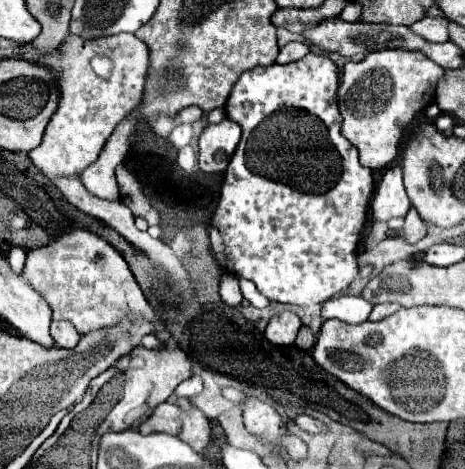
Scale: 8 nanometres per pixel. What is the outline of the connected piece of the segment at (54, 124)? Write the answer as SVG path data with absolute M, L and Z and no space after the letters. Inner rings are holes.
M70 34L56 54L48 54L48 58L38 58L34 62L48 66L52 74L56 74L60 102L46 126L40 146L28 152L28 158L48 178L56 178L56 174L78 178L86 166L96 162L114 126L132 110L132 106L140 104L148 70L148 46L134 34L104 36L98 40L82 40L80 36ZM98 54L110 58L114 64L112 74L106 80L98 78L90 66L92 56Z

